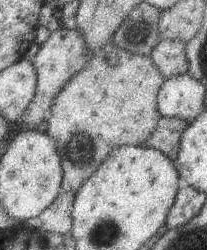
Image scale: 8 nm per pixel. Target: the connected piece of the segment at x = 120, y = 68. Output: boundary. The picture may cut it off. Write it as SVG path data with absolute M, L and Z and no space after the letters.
M114 45L113 53L115 66L106 57L97 53L92 55L83 70L65 82L65 86L55 97L48 118L44 121L43 129L55 140L57 154L60 158L63 172L60 195L67 192L76 194L84 184L87 184L88 178L99 168L101 161L111 154L112 150L123 145L137 146L147 142L162 117L158 110L157 95L165 78L153 64L150 56L131 54L117 45Z

